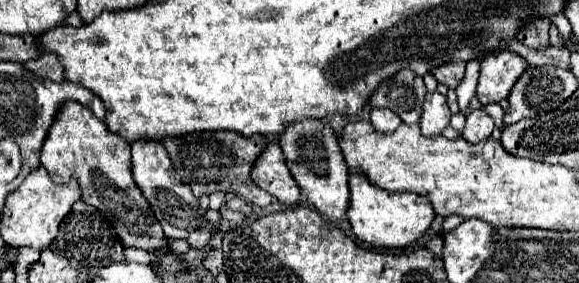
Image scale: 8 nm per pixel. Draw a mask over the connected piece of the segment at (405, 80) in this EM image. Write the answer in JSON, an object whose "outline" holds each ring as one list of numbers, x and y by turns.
{"outline":[[400,71,400,75,394,75,388,83,382,83,380,91,372,95,372,107,388,107,396,111,406,125,414,125,422,117,424,97,426,87,422,77]]}

